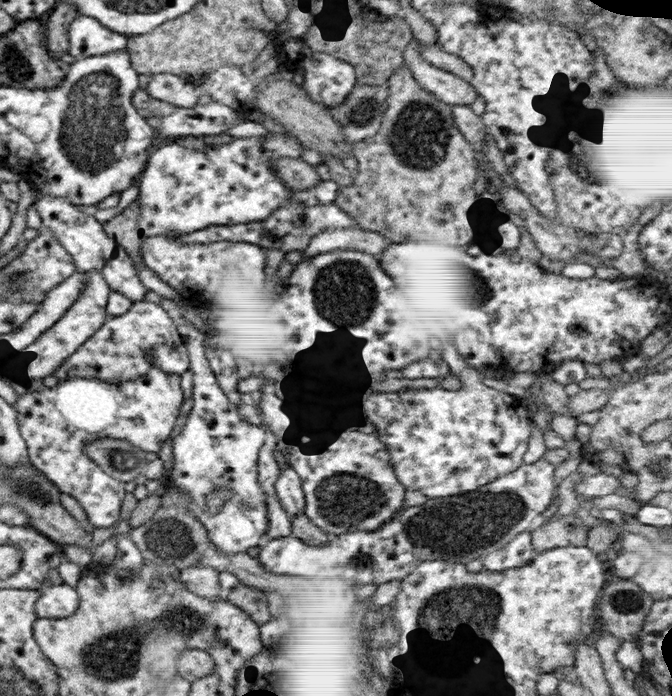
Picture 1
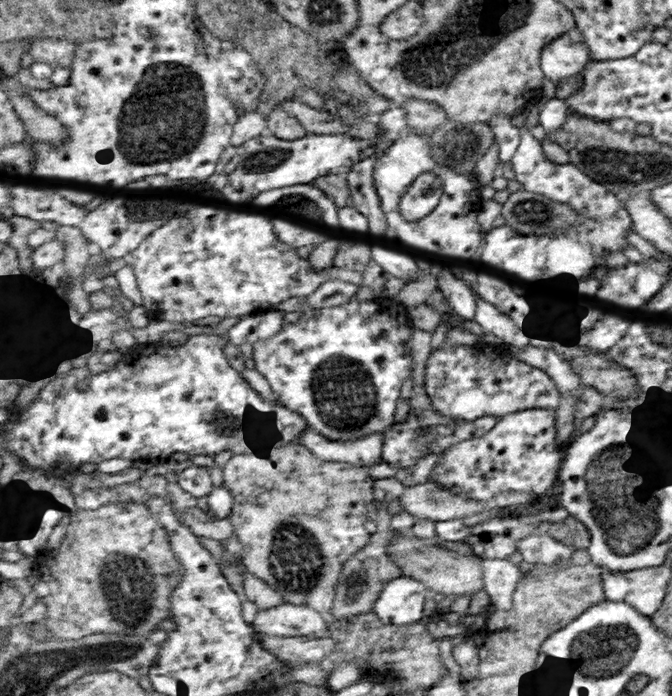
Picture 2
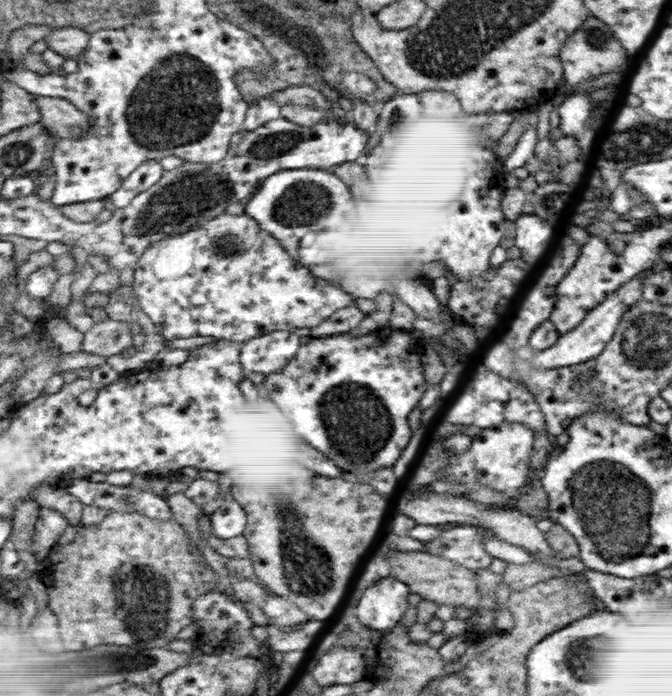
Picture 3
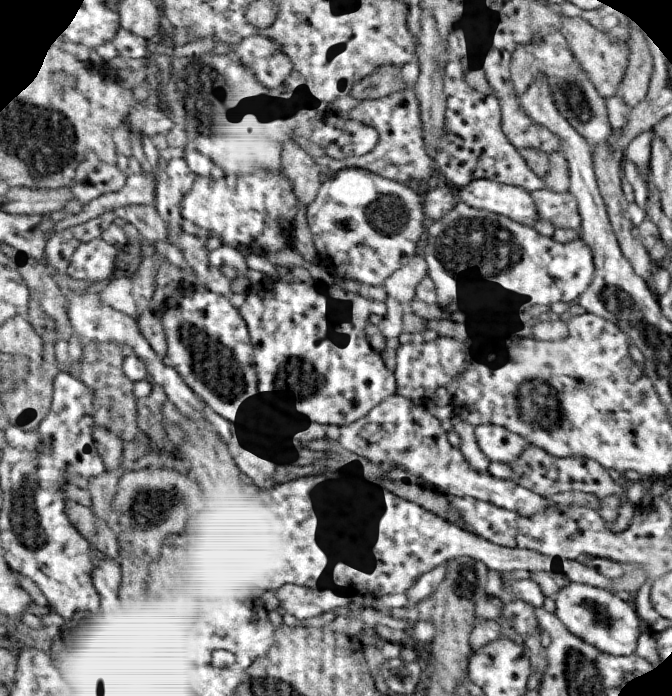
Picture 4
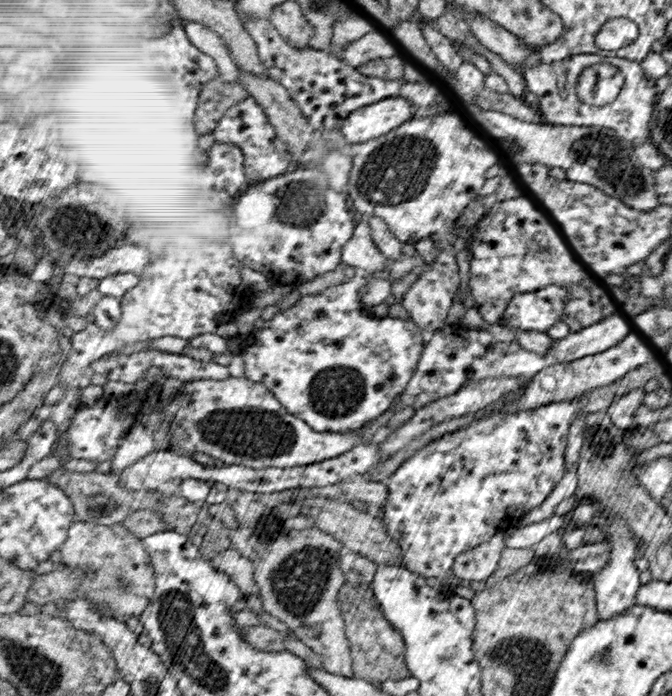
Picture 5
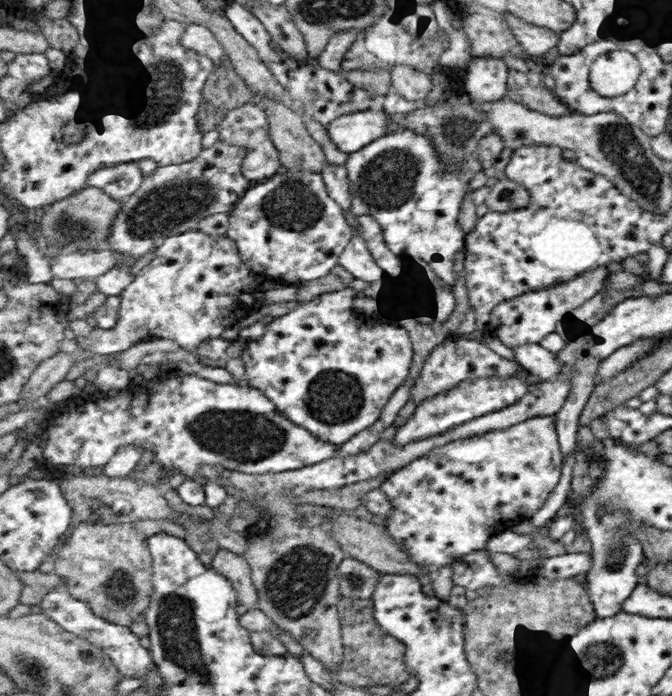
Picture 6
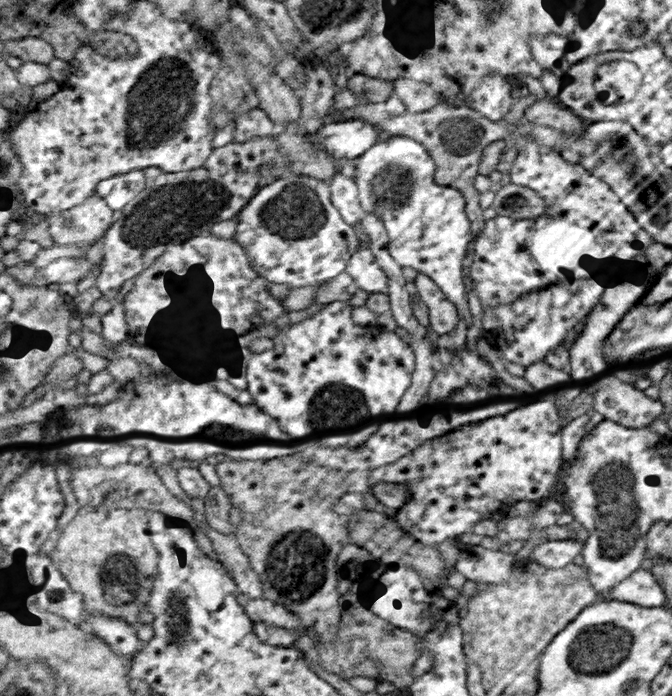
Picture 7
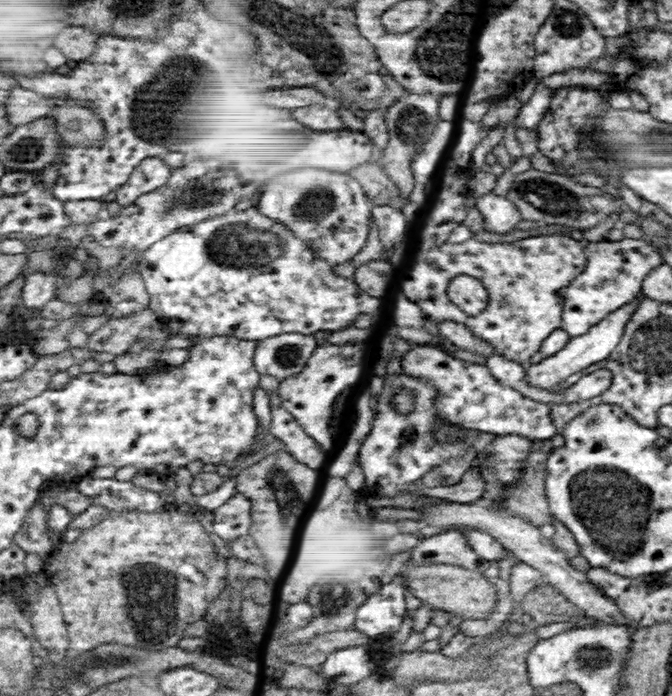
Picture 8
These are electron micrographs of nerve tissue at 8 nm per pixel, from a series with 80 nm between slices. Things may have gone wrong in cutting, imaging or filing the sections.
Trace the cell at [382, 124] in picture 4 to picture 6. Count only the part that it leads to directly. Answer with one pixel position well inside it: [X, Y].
[246, 126]

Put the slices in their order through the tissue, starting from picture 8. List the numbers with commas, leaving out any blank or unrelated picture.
8, 3, 2, 1, 7, 6, 5, 4

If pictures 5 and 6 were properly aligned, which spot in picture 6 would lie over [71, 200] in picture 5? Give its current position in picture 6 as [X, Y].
[68, 203]

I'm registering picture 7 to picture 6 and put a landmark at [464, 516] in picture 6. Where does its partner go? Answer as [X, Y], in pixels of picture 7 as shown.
[462, 501]

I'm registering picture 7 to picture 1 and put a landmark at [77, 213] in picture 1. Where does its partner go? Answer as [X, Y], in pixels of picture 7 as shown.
[615, 411]

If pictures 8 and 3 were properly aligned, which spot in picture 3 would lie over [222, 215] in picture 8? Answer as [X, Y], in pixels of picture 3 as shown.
[214, 214]

